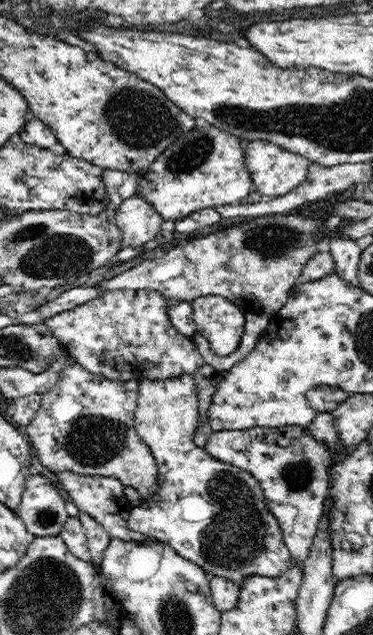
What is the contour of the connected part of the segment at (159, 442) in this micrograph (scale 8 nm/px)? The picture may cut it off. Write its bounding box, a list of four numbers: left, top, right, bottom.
[127,376,291,584]

